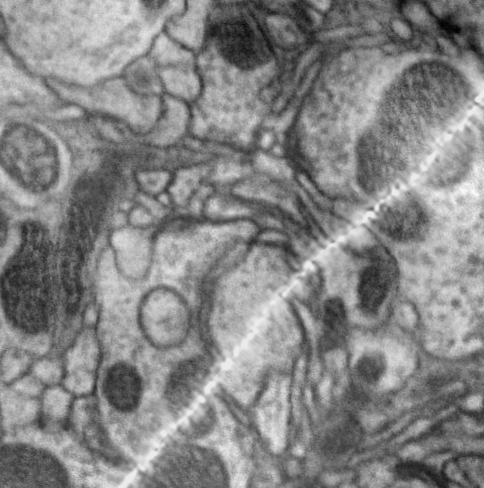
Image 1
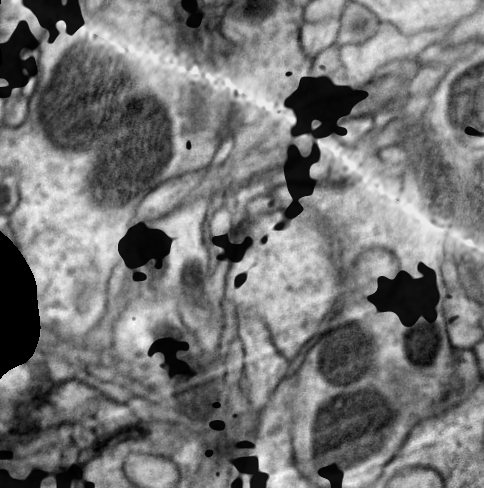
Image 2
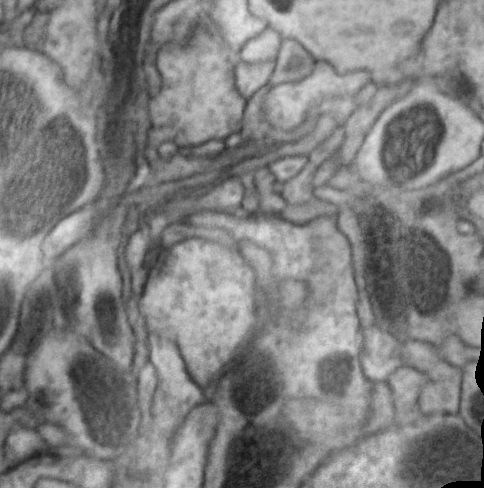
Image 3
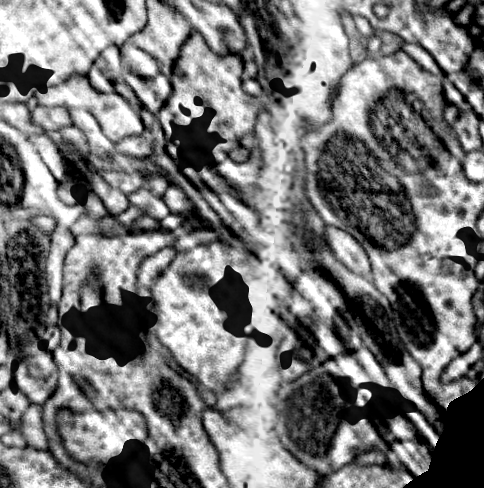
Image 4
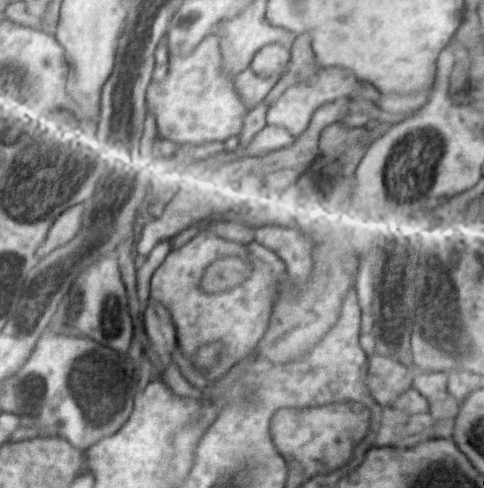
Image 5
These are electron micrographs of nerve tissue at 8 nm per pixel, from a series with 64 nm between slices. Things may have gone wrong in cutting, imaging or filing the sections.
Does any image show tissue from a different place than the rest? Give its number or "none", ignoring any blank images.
none

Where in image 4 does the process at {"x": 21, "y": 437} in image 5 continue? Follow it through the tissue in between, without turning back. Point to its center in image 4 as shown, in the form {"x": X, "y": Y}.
{"x": 376, "y": 458}

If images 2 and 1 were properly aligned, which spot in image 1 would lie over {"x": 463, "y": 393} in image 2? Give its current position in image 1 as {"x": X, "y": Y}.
{"x": 85, "y": 441}

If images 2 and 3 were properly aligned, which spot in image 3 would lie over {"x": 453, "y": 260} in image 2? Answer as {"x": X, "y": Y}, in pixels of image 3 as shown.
{"x": 365, "y": 293}

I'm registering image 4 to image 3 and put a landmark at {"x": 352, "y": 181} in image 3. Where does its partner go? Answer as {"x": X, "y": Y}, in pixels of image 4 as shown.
{"x": 55, "y": 198}

